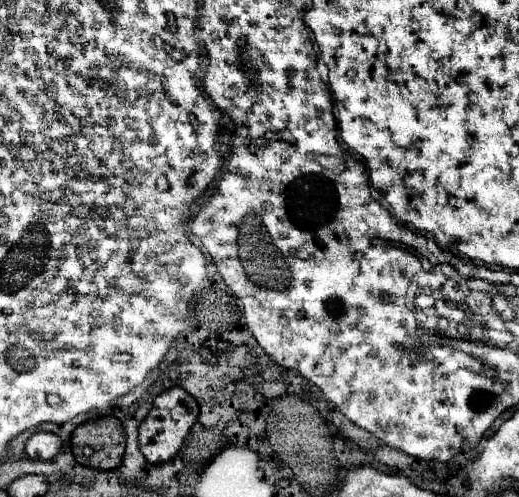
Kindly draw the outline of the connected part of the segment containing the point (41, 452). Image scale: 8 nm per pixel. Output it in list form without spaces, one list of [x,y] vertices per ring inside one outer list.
[[[35,432],[27,446],[25,446],[25,452],[29,458],[33,460],[49,460],[53,458],[61,448],[61,438],[51,434],[51,432]]]

